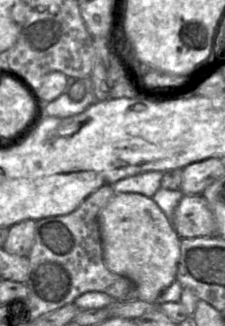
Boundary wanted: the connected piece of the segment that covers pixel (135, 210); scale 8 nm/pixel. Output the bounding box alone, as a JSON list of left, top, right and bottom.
[99,193,181,303]

